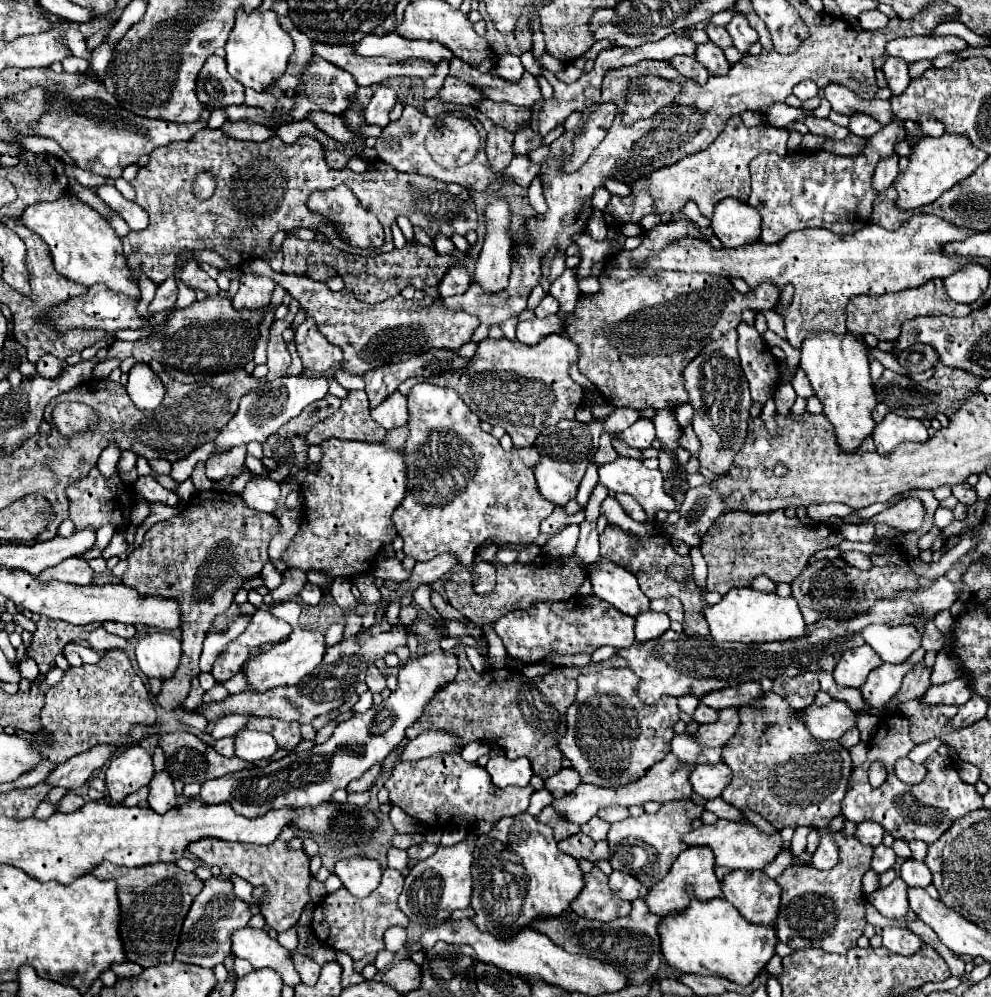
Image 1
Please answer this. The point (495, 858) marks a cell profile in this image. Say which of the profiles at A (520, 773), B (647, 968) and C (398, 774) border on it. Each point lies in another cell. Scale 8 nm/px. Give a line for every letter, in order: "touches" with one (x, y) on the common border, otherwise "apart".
A: apart
B: touches (548, 917)
C: touches (510, 816)

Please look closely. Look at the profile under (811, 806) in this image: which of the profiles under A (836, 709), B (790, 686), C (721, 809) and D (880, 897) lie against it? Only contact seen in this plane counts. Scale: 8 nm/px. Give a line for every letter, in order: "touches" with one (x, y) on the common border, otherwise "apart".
A: touches (809, 731)
B: touches (785, 700)
C: touches (729, 803)
D: apart

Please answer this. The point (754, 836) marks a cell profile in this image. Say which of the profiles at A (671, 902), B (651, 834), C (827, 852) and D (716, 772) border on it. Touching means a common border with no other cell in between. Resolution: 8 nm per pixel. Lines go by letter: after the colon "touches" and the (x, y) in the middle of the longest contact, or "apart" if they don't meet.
A: touches (709, 848)
B: touches (683, 840)
C: apart
D: apart

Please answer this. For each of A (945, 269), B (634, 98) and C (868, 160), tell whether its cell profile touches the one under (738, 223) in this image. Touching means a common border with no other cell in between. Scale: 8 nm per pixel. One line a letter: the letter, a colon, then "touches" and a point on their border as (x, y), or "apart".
A: touches (741, 246)
B: apart
C: touches (760, 217)

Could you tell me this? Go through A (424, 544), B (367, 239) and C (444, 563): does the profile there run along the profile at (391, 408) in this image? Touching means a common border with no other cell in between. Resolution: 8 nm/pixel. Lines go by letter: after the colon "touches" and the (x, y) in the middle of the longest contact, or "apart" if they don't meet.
A: touches (407, 408)
B: apart
C: apart

